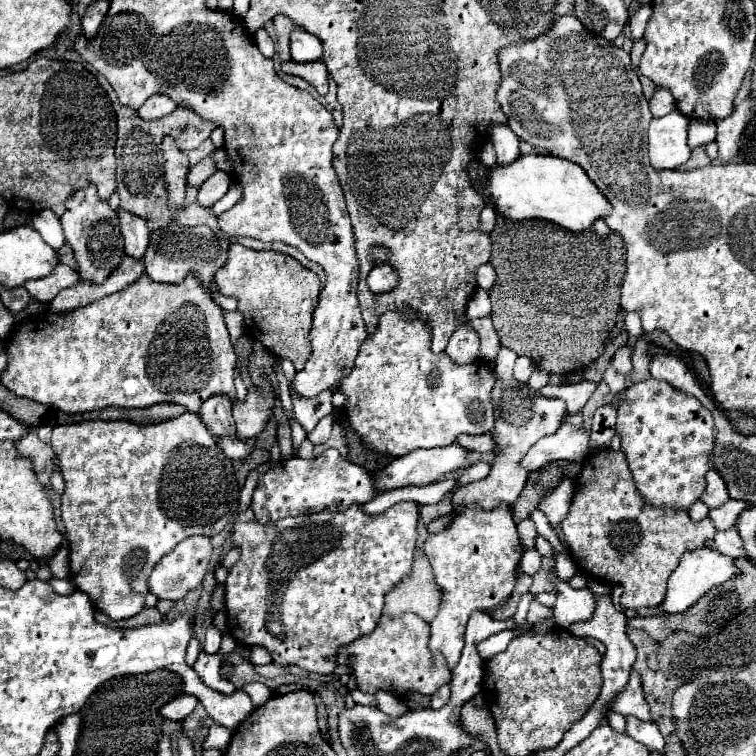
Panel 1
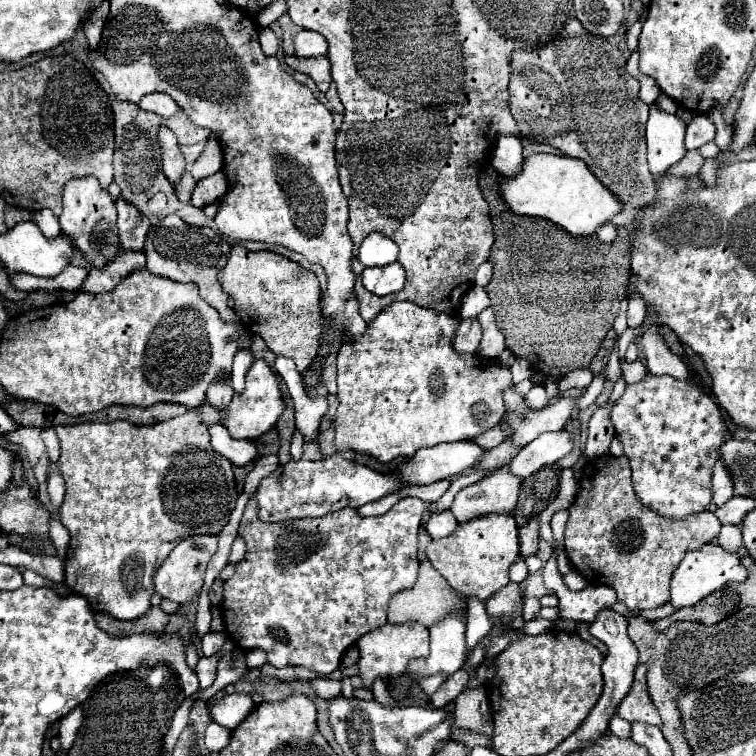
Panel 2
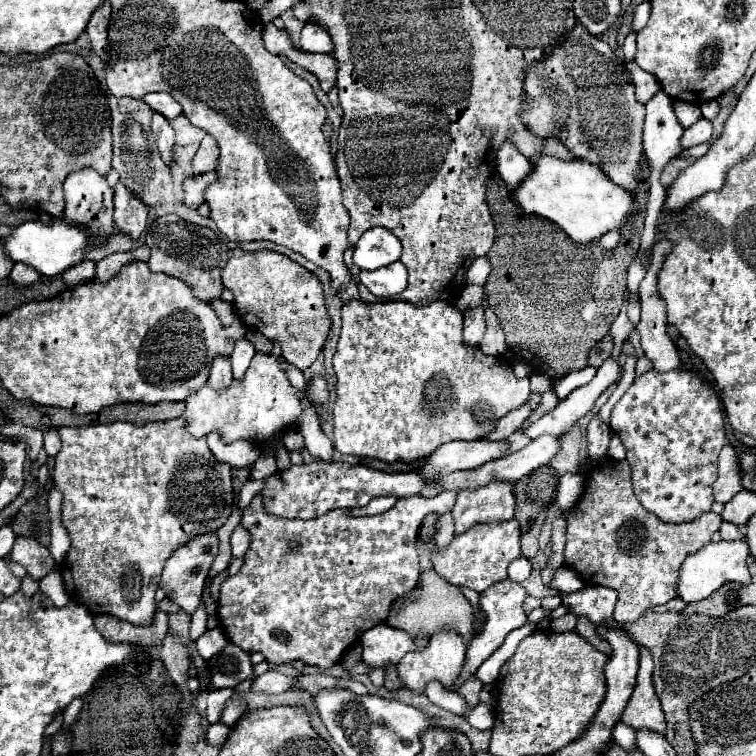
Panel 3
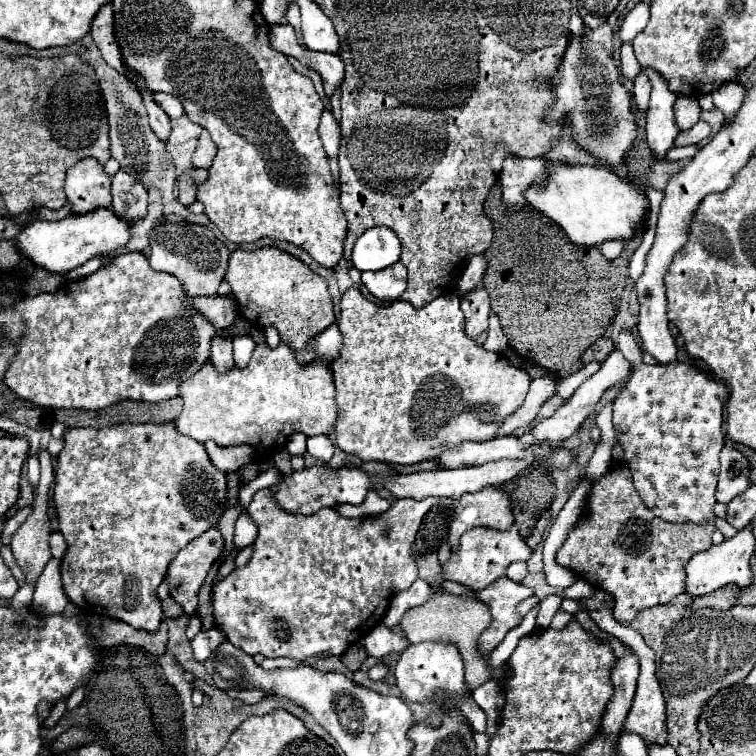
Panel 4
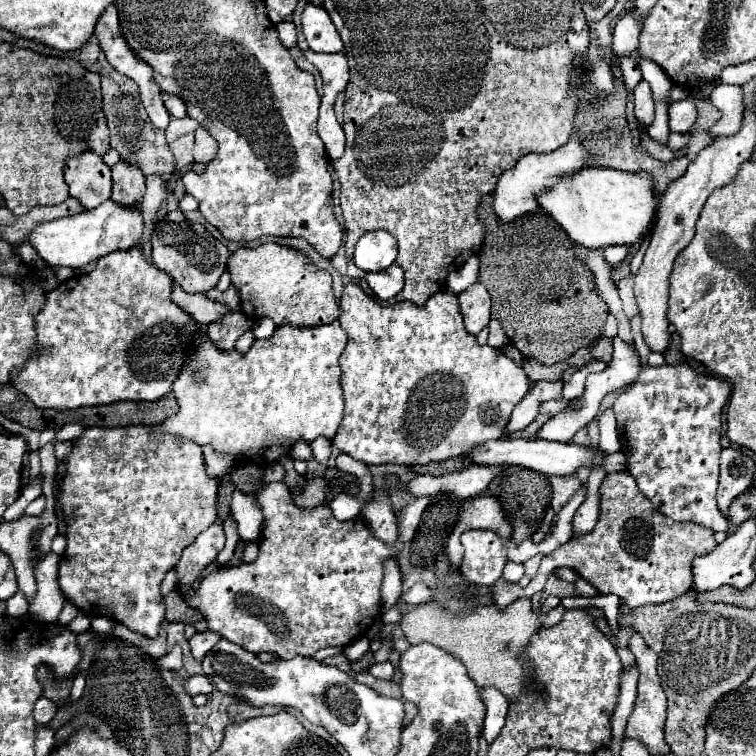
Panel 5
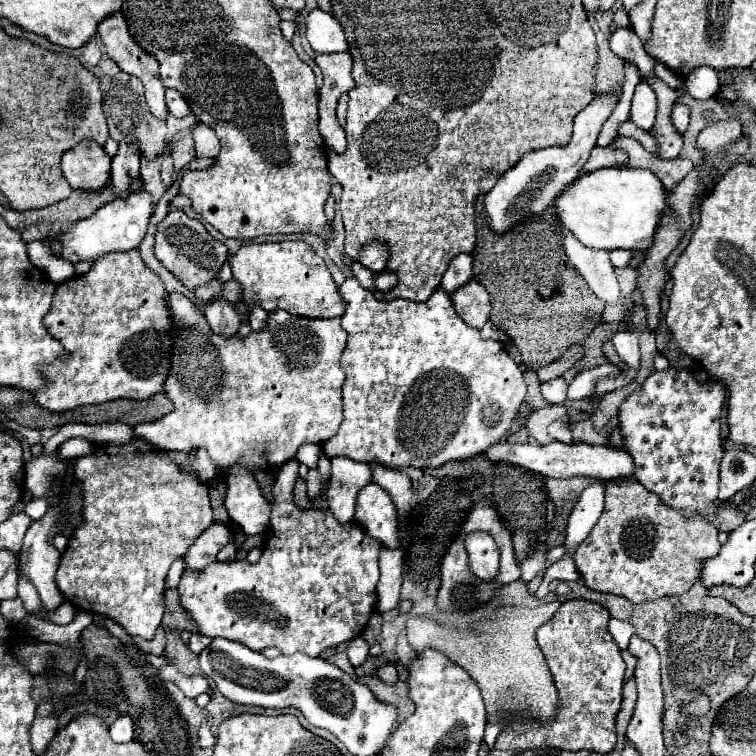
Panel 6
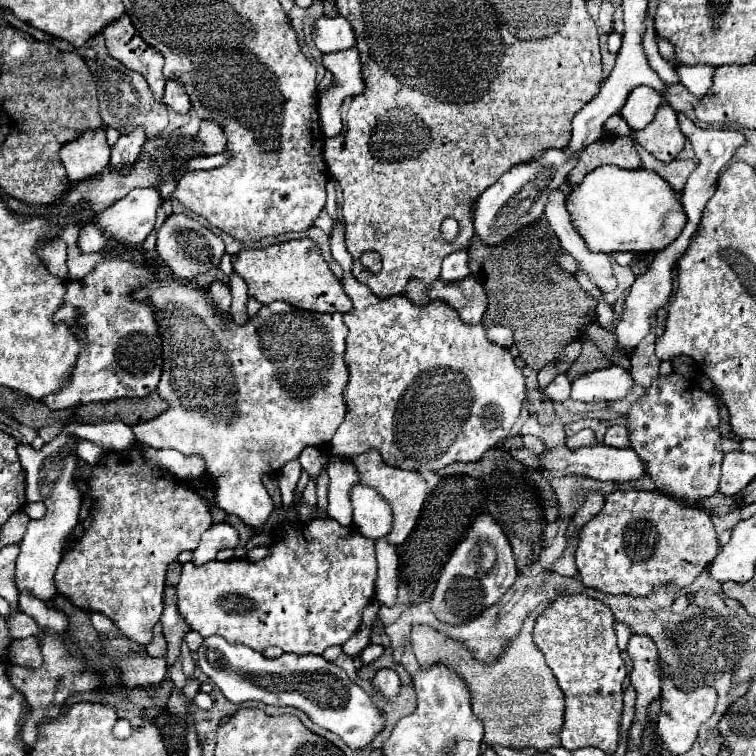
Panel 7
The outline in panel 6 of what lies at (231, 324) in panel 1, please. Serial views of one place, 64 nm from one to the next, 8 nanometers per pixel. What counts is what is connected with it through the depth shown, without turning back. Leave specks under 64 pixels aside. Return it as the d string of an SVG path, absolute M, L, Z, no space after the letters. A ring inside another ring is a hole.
M172 210L168 212L166 220L158 226L156 232L156 244L154 244L156 258L186 286L186 288L196 288L208 280L212 280L218 270L222 268L224 260L228 258L228 248L216 240L208 230L202 226L200 220L188 218L182 210Z

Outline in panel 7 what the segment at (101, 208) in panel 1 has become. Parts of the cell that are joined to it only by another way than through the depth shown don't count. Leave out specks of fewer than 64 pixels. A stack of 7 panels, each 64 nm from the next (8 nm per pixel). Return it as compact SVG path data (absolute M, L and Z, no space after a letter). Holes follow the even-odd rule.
M86 130L74 142L66 142L60 148L60 160L66 168L70 182L80 182L94 174L100 174L110 162L110 146L106 130Z

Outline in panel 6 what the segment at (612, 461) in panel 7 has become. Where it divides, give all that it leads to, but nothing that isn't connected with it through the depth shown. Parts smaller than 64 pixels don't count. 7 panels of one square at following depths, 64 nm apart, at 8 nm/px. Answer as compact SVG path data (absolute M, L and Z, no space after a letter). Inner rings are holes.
M500 442L494 444L486 450L488 460L494 462L510 462L516 466L522 466L526 470L550 476L550 478L574 478L574 476L588 476L594 480L622 480L622 478L632 478L634 474L634 460L626 450L612 448L612 446L592 446L592 444L562 444L562 442L552 442L546 446L536 446L536 444L510 444L510 442Z

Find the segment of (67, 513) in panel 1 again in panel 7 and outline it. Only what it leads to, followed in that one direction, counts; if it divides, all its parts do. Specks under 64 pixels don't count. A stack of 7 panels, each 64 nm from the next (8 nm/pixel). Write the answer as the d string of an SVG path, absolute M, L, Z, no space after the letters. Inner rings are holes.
M132 446L120 454L108 452L94 468L90 488L92 498L98 500L94 524L84 532L74 548L62 556L62 562L56 570L56 588L74 606L86 612L106 614L112 622L116 622L128 640L146 646L152 642L152 628L162 614L166 568L178 558L180 552L194 550L194 546L198 546L200 534L212 526L208 506L194 490L176 484L174 476L166 470L150 468L144 462L138 446Z

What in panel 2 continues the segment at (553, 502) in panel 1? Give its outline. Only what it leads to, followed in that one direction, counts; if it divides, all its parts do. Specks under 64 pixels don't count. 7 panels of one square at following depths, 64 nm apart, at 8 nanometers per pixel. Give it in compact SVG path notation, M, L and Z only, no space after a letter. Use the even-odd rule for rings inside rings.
M560 510L552 516L550 526L552 526L552 534L554 534L554 542L558 548L564 546L564 530L566 530L566 520L568 520L568 510Z

